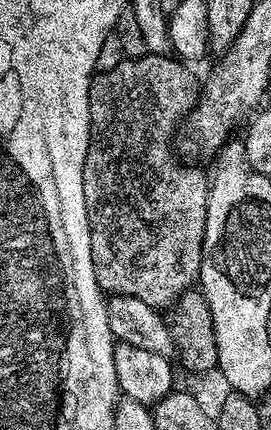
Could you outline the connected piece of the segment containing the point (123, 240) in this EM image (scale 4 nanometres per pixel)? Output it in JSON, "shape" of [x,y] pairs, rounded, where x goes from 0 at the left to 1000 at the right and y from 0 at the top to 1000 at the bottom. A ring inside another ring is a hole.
{"shape":[[[620,126],[613,130],[535,128],[498,137],[458,135],[432,153],[417,153],[410,163],[387,163],[339,177],[336,198],[328,200],[328,274],[336,277],[336,319],[328,321],[328,349],[314,358],[314,386],[306,388],[306,440],[314,442],[314,488],[328,507],[328,572],[343,591],[343,619],[351,621],[351,644],[365,658],[365,667],[380,672],[384,681],[406,684],[413,691],[472,688],[476,693],[517,695],[520,702],[542,705],[550,712],[601,721],[657,698],[672,679],[701,679],[731,663],[734,630],[742,628],[742,600],[749,598],[749,537],[756,535],[756,498],[764,495],[764,440],[771,435],[768,402],[749,402],[734,391],[627,391],[627,381],[642,377],[646,363],[631,356],[631,314],[649,314],[653,300],[679,286],[683,272],[708,251],[720,249],[720,235],[731,233],[738,207],[727,202],[727,186],[720,195],[720,177],[701,167],[694,151],[679,142],[649,135],[642,128]]]}

